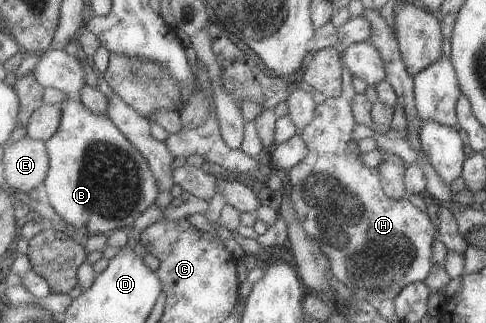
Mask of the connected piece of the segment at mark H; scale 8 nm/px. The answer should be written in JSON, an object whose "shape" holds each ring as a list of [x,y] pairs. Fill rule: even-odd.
{"shape":[[[342,75],[342,95],[326,98],[320,105],[316,105],[312,121],[304,129],[300,129],[299,137],[308,151],[306,157],[285,174],[284,179],[290,186],[289,198],[296,221],[300,223],[304,233],[318,243],[334,278],[350,289],[354,297],[376,306],[383,299],[394,300],[402,287],[422,282],[427,277],[431,270],[431,246],[438,234],[426,209],[422,211],[406,199],[388,199],[383,193],[378,169],[366,167],[361,162],[362,153],[350,140],[355,125],[350,109],[350,99],[354,95],[351,75]]]}

